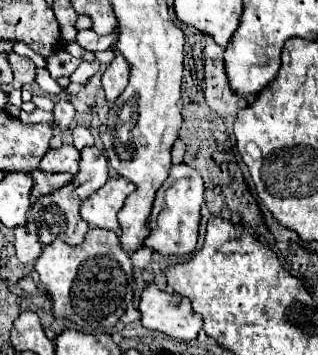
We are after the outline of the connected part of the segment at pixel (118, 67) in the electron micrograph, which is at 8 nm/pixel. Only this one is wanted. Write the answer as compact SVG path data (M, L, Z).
M116 53L114 61L108 65L108 69L102 75L102 89L106 93L108 103L114 103L128 85L128 71L130 71L128 61L124 61L120 53Z

